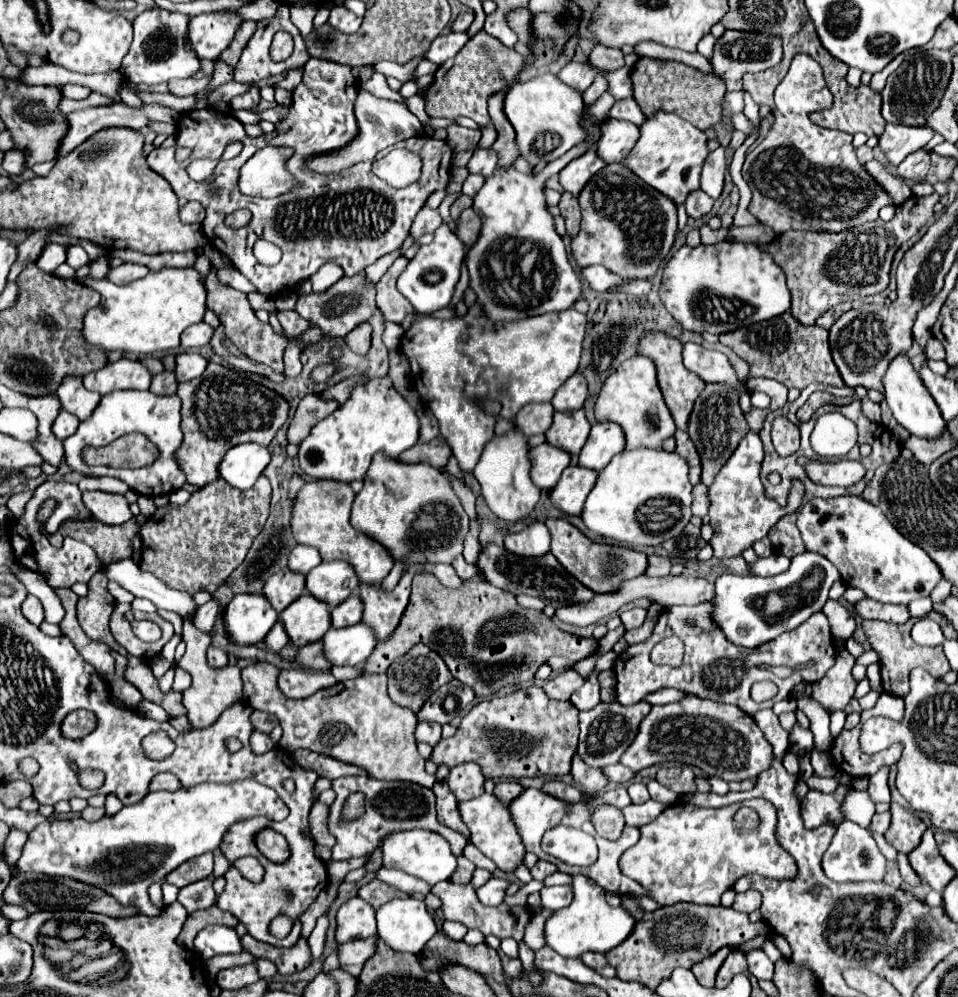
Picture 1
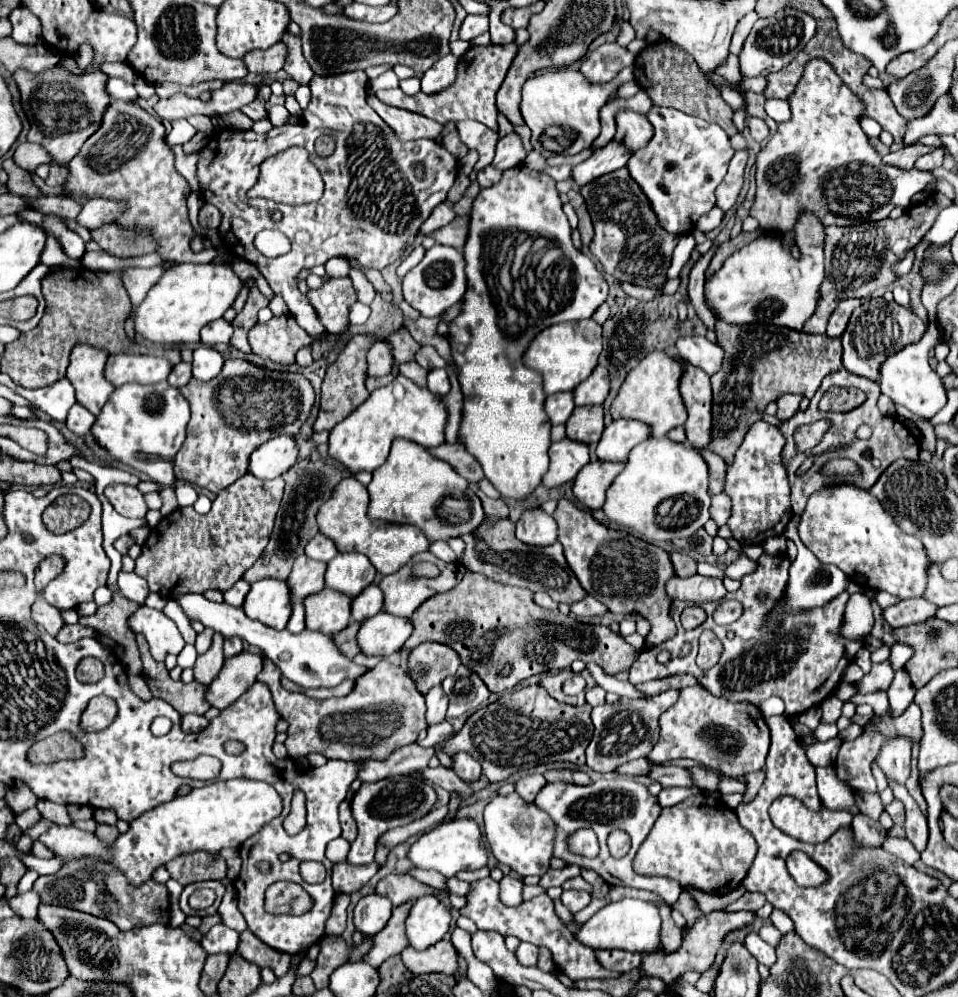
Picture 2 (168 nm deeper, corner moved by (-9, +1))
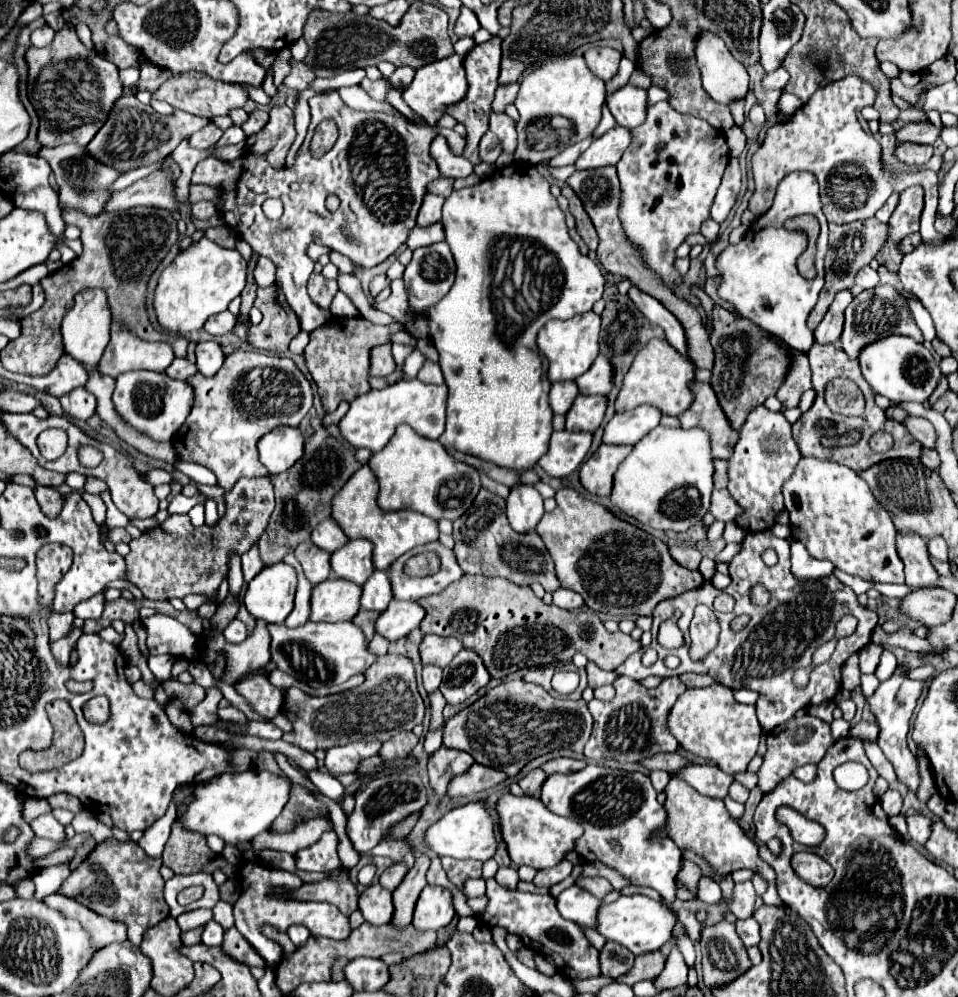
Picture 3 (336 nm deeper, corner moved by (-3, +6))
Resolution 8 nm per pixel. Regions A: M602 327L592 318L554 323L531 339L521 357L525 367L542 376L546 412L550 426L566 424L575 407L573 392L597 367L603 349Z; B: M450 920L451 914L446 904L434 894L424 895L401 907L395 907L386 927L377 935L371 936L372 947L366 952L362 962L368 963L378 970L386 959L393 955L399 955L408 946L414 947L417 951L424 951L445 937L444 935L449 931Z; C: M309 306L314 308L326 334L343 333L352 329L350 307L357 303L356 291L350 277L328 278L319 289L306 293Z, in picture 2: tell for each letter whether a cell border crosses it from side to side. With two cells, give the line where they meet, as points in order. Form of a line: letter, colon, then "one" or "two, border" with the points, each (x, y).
A: two, border (572, 392), (560, 391), (545, 396)
B: two, border (415, 900), (407, 910), (404, 921), (405, 937), (409, 945)
C: one

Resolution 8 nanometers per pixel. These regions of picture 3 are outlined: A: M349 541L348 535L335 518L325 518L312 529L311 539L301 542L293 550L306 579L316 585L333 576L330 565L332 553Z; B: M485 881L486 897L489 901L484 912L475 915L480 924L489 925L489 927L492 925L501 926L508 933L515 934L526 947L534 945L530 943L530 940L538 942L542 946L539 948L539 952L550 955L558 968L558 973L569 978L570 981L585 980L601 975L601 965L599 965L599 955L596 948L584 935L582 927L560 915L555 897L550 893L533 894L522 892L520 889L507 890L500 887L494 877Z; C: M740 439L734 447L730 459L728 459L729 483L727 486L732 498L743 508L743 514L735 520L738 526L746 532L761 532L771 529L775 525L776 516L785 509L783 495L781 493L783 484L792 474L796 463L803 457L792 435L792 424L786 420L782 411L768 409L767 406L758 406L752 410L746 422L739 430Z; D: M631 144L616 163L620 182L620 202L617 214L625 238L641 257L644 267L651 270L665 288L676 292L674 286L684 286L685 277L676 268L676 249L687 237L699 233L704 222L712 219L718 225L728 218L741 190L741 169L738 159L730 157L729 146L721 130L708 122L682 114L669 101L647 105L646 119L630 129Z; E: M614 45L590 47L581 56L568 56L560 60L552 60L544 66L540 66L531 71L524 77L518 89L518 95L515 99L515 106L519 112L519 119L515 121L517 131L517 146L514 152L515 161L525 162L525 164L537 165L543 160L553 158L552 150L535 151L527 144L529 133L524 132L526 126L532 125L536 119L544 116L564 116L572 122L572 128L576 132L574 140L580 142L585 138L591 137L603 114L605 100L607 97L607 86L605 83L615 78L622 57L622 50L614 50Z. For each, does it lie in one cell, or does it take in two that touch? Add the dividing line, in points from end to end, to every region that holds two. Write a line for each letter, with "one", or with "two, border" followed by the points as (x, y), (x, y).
A: two, border (310, 541), (321, 547), (331, 553)
B: one
C: one
D: two, border (731, 157), (723, 171), (710, 206), (711, 218)
E: two, border (583, 54), (587, 66), (604, 83)

